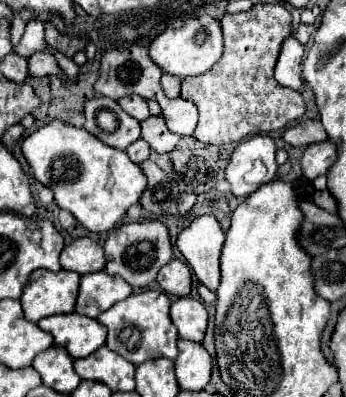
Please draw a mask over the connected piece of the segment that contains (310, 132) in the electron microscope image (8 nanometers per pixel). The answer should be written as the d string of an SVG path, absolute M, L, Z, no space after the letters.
M304 120L292 128L286 128L284 134L282 134L284 142L292 144L292 146L310 146L310 144L316 144L316 142L324 142L328 140L324 128L322 128L322 122L320 120Z

